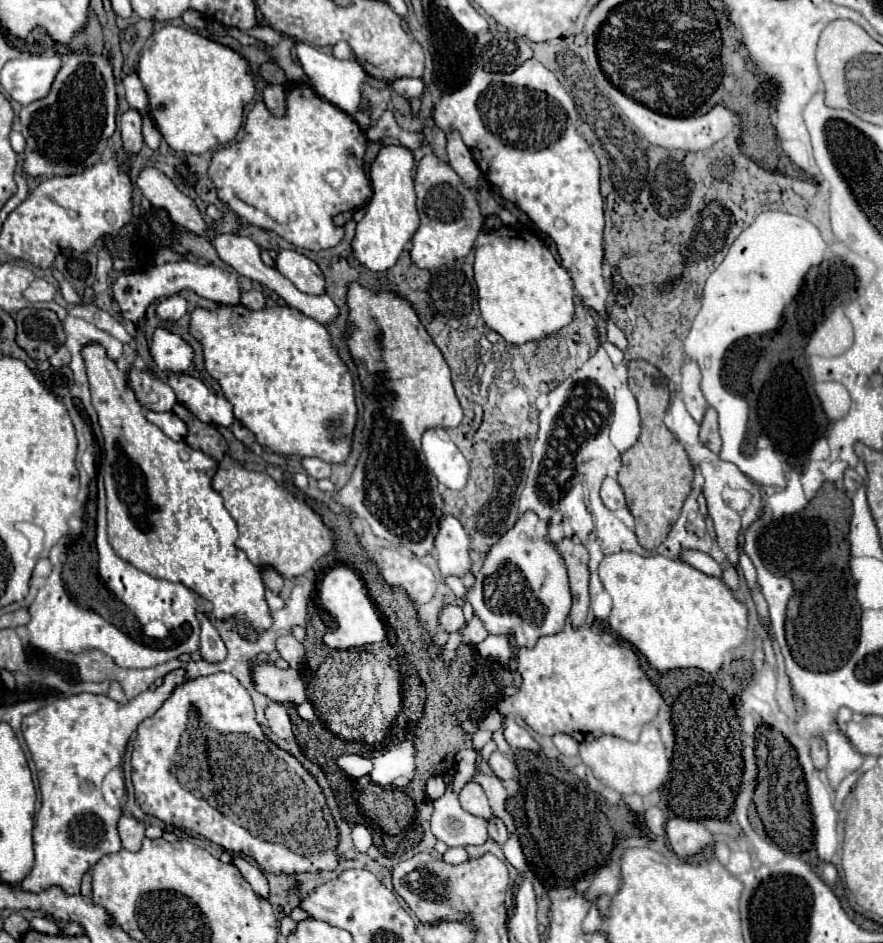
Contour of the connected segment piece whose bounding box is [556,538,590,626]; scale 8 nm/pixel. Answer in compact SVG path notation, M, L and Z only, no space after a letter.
M564 538L556 544L558 552L564 556L568 578L570 578L570 590L572 590L572 610L570 610L570 622L572 626L582 626L586 620L586 612L590 606L588 598L588 550L570 538Z

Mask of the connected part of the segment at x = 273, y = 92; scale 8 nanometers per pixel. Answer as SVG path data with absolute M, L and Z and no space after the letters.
M284 84L264 88L262 98L272 116L282 118L286 114L286 96L288 96L288 86L284 86Z

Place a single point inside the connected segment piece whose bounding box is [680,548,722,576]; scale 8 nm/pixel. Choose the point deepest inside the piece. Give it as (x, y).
(704, 562)

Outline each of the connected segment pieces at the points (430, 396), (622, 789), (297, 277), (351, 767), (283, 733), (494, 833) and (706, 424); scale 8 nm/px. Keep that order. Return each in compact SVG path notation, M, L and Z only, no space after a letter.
M350 284L346 304L350 310L346 346L364 390L362 466L372 466L372 470L354 468L336 500L364 518L378 538L424 556L434 548L442 498L438 480L426 466L420 438L428 428L454 428L462 422L450 368L422 326L412 302L402 294L374 292L362 288L362 284Z
M652 724L644 726L638 742L626 742L616 736L600 736L596 740L582 742L580 758L604 786L608 786L620 794L646 796L646 794L658 790L670 774L670 760L666 756L664 742L660 740L658 728Z
M282 250L276 258L276 268L302 292L324 294L324 276L318 264L296 250Z
M350 754L350 756L340 756L338 760L338 766L350 774L352 778L360 778L360 776L366 776L372 772L372 760L364 758L364 756L358 756L358 754Z
M270 702L266 706L266 718L268 718L268 724L270 724L270 728L272 728L274 734L278 734L280 738L290 738L292 736L290 718L288 718L288 712L286 712L284 704Z
M492 816L488 820L488 832L490 832L490 840L494 840L498 846L502 846L512 836L510 830L506 828L506 824L502 822L502 818L498 818L498 816Z
M708 408L702 420L702 428L700 428L700 440L712 450L712 452L720 452L720 434L718 434L718 422L716 422L716 410Z

